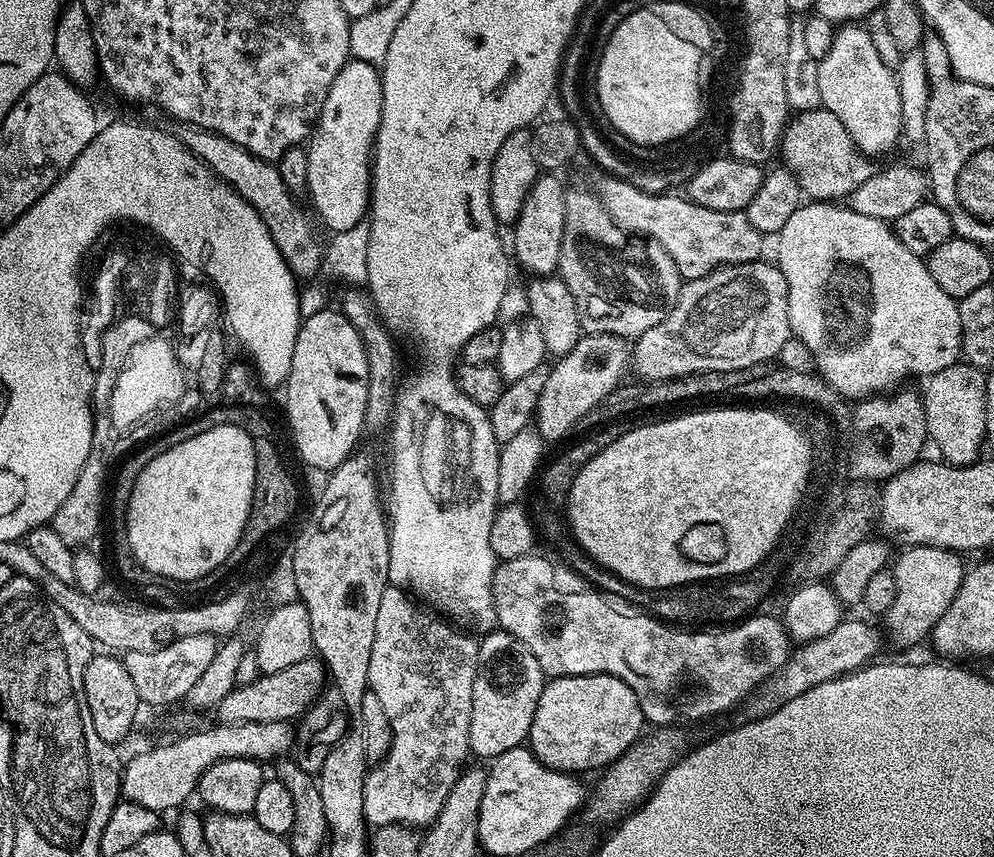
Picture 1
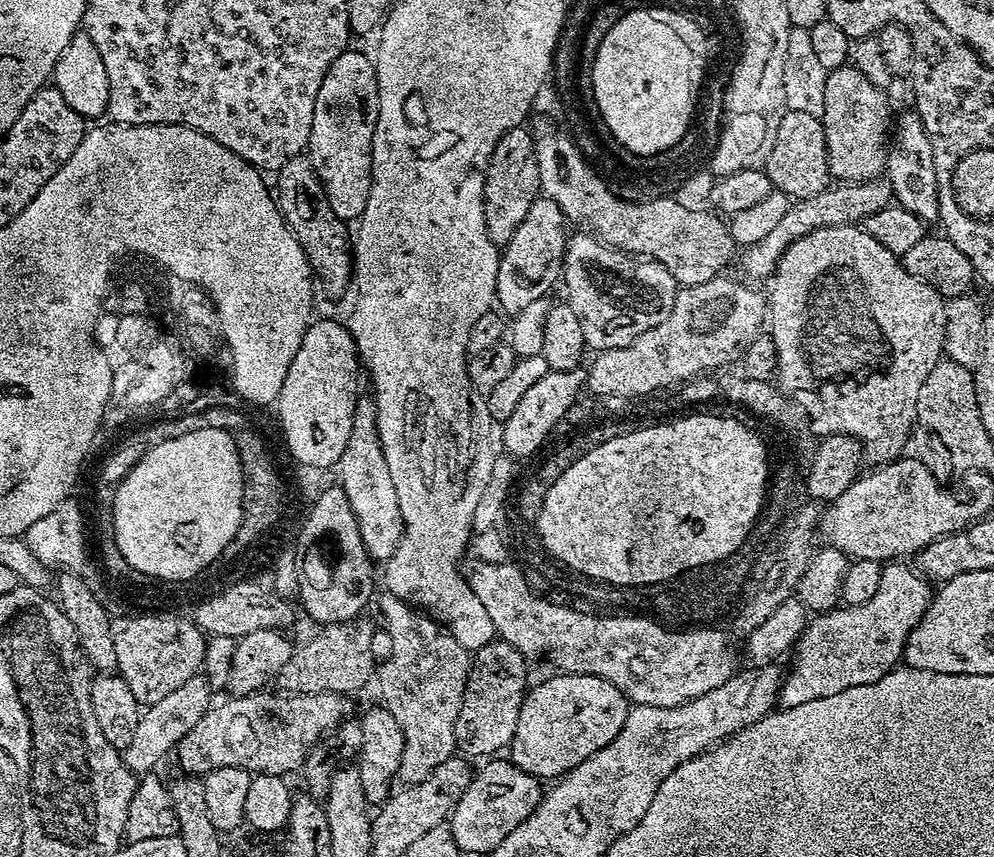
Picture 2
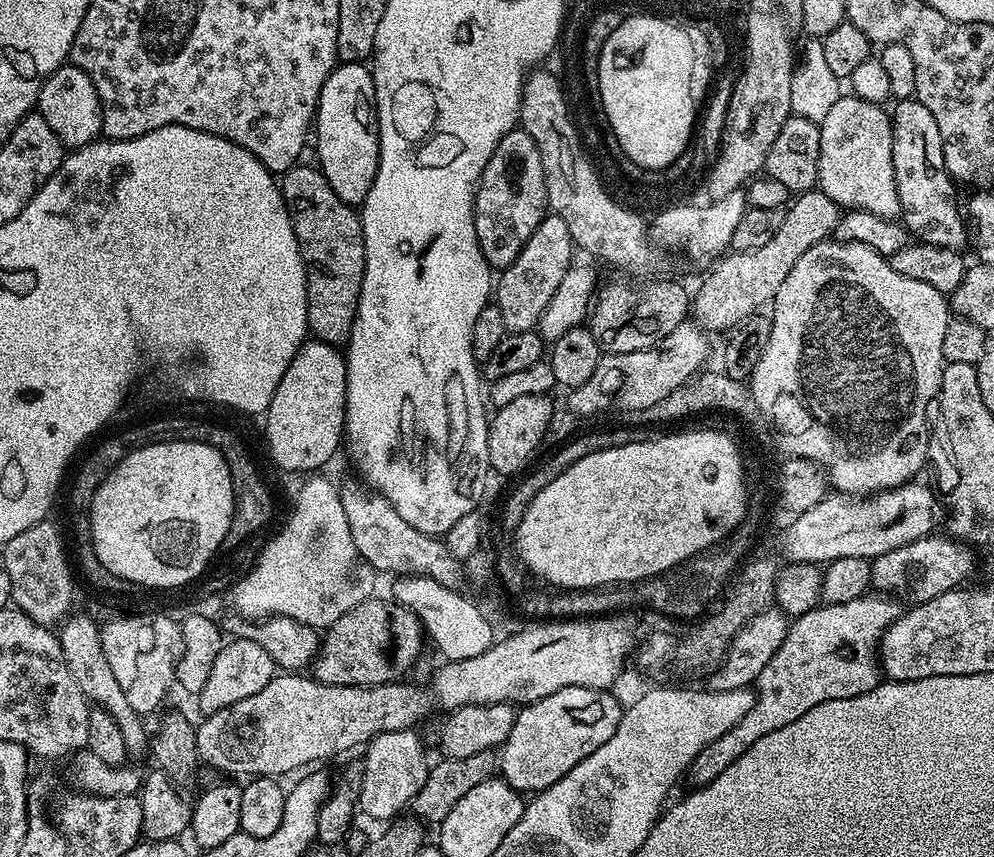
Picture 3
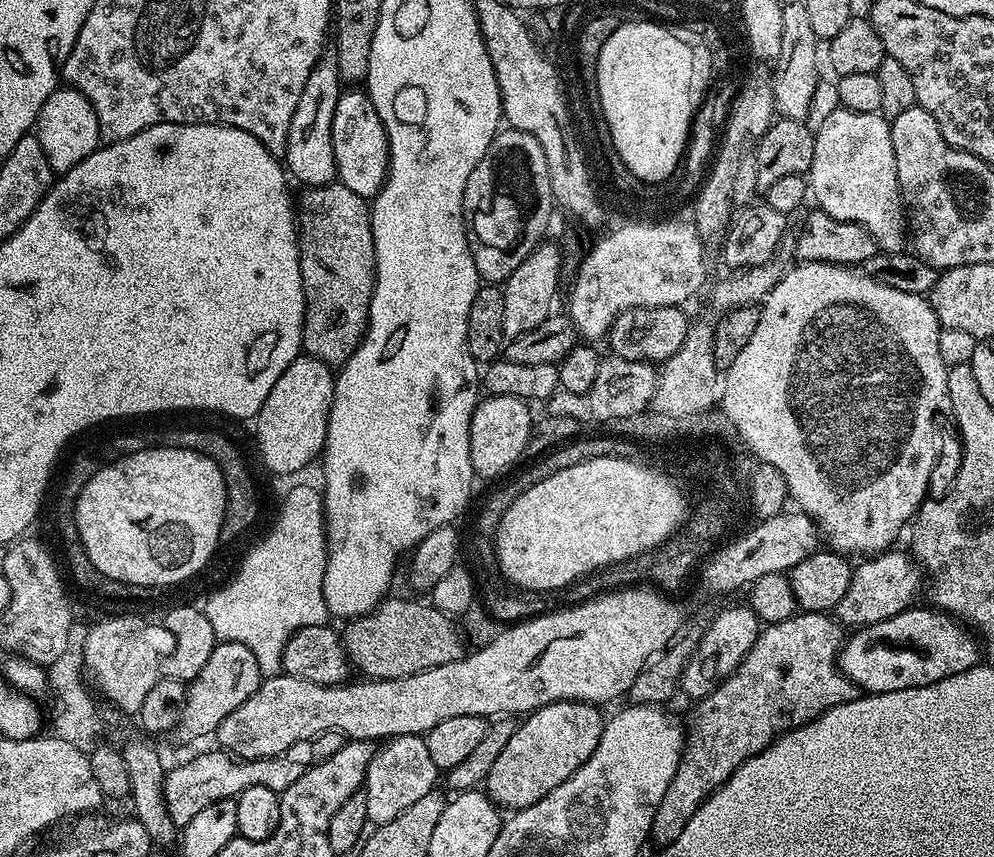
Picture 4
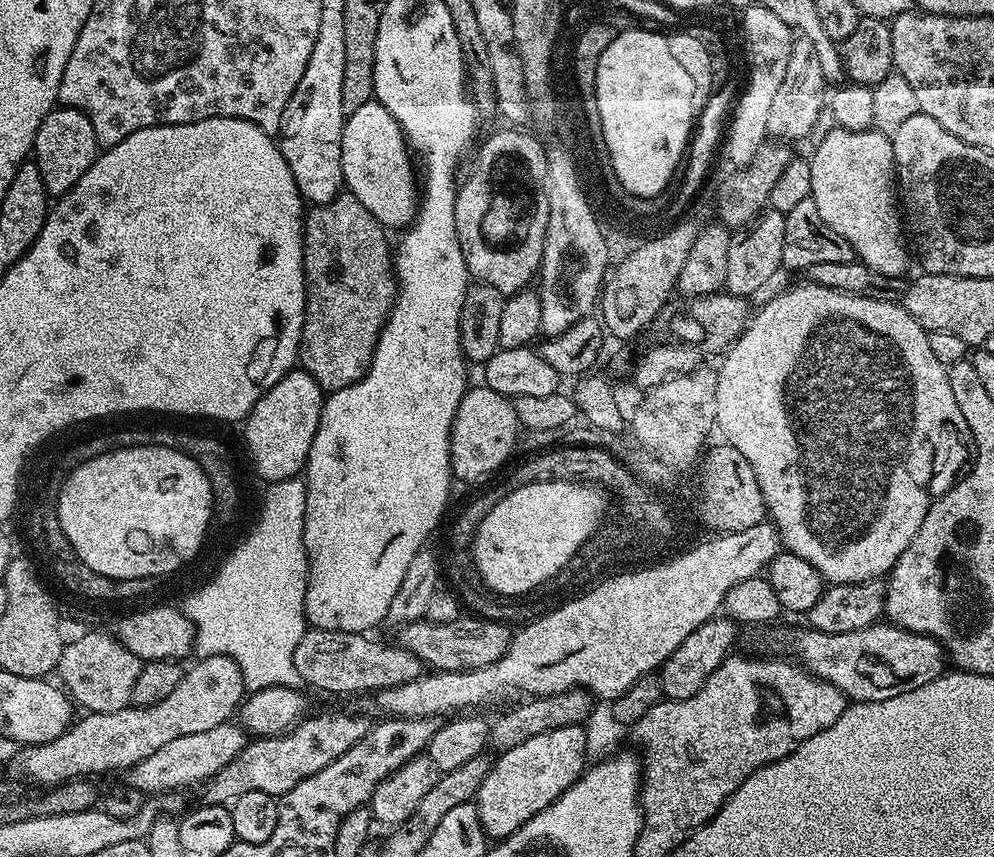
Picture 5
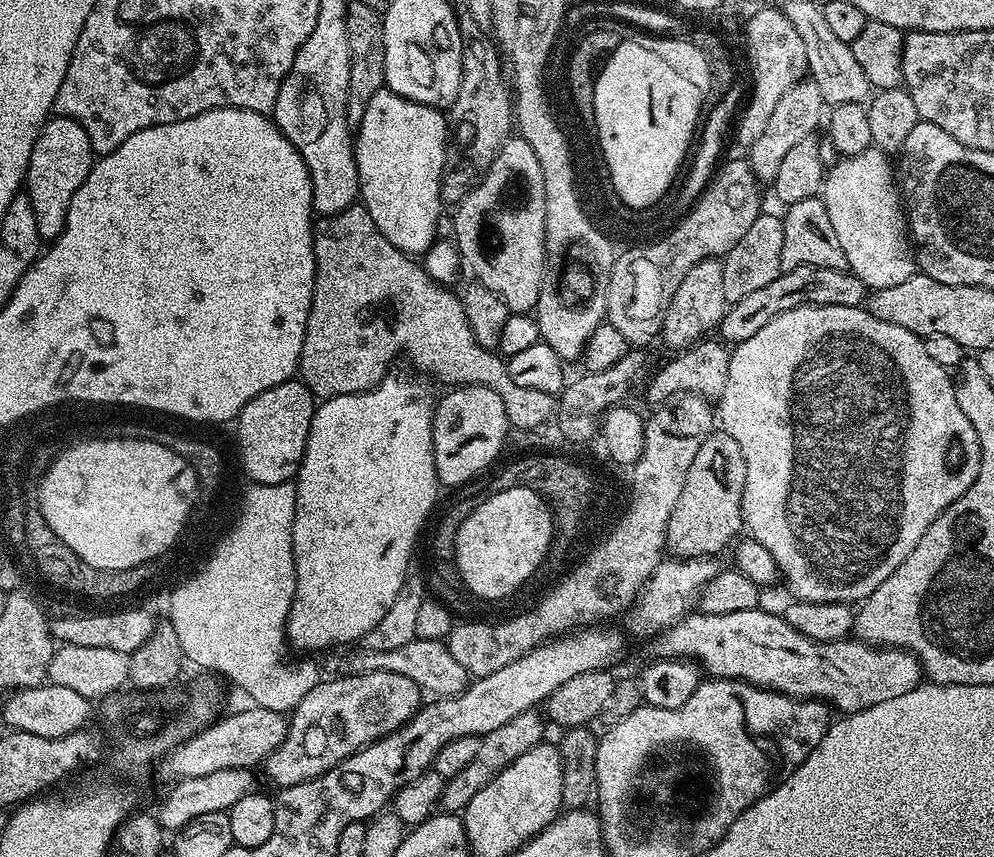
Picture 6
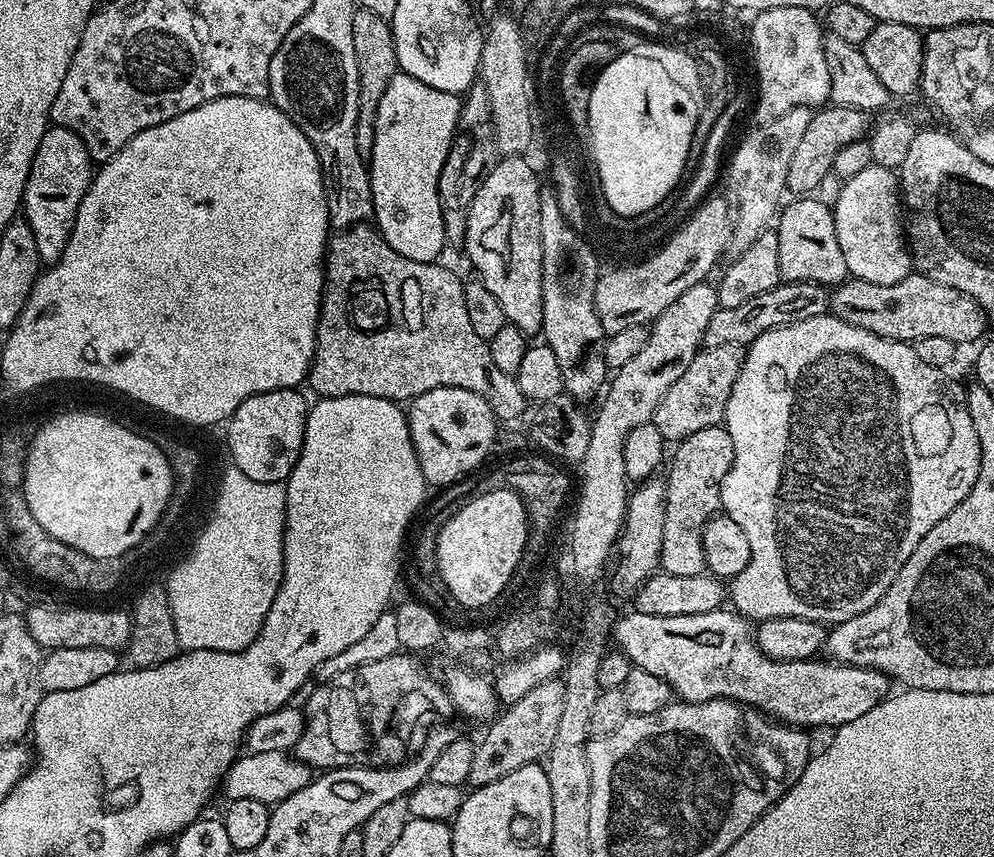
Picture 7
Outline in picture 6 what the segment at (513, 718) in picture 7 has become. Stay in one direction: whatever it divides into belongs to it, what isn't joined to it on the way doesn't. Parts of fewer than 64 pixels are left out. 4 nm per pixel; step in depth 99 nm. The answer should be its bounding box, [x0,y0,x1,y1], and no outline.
[439,710,545,813]

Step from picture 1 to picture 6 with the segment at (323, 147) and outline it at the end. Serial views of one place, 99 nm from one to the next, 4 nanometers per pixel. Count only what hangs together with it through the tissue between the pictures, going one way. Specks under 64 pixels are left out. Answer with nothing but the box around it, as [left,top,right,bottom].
[354,86,448,254]

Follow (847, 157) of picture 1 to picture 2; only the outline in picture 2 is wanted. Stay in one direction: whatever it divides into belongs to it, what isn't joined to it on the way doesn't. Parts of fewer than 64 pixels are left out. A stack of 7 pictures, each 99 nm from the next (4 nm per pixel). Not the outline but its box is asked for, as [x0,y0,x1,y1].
[763,110,830,201]

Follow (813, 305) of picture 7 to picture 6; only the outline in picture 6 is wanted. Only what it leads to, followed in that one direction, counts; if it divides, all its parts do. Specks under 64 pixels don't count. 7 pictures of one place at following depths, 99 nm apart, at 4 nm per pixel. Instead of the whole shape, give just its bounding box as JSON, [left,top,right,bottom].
[718,266,865,346]

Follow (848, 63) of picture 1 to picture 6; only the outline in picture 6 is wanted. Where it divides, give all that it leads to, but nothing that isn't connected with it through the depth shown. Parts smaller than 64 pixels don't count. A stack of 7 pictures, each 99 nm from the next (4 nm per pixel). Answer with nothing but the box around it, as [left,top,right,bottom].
[821,146,917,289]

